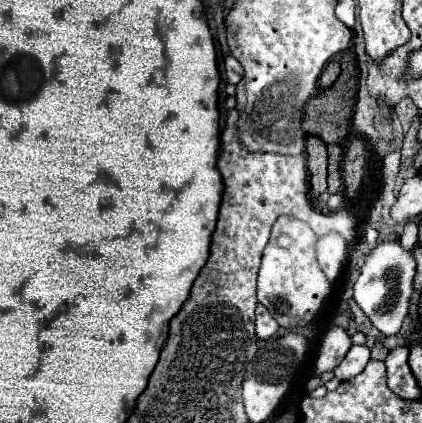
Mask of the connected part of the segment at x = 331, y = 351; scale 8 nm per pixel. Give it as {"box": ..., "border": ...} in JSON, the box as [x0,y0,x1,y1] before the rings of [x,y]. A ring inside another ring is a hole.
{"box":[313,328,351,376],"border":[[[331,328],[317,350],[317,358],[313,362],[313,376],[321,376],[323,372],[333,372],[345,354],[351,348],[351,338],[345,328]]]}

